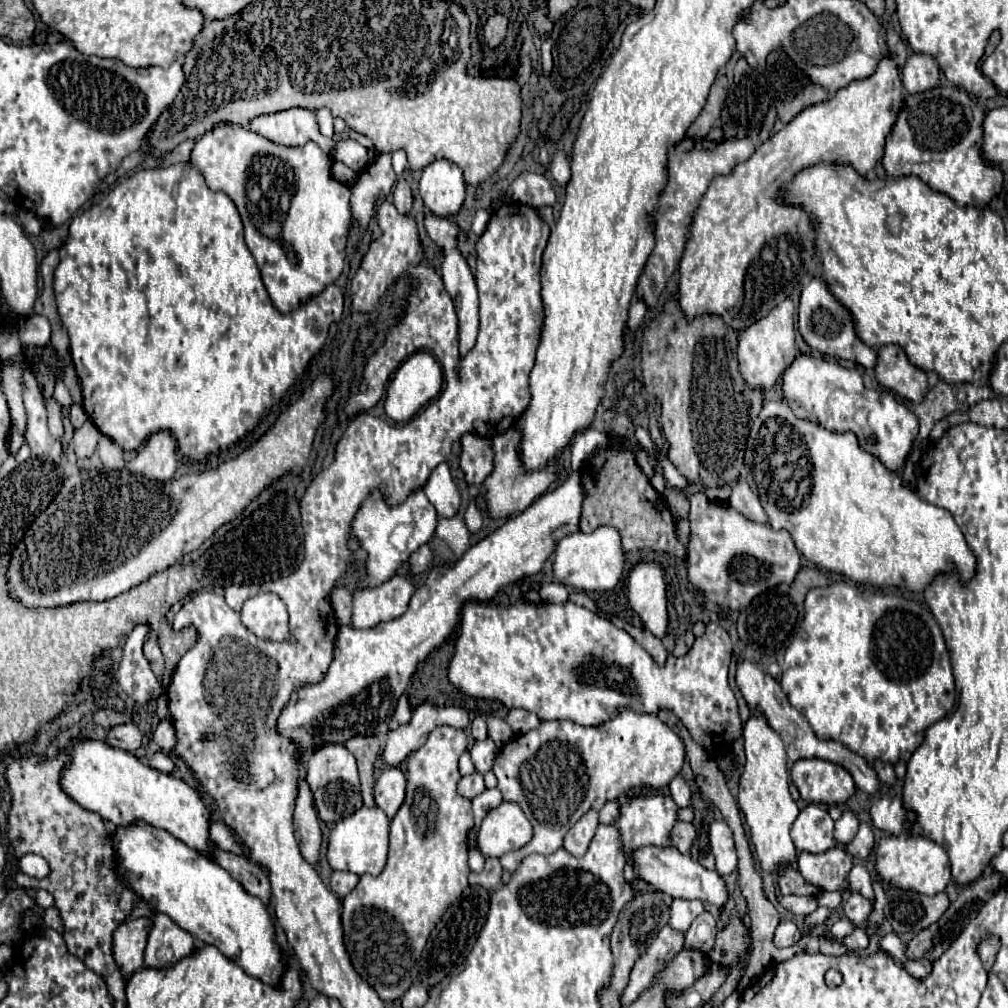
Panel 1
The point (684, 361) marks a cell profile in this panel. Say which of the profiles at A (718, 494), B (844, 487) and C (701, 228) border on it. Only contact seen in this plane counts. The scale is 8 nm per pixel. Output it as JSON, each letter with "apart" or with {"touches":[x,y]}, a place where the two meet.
{"A":{"touches":[716,486]},"B":{"touches":[747,437]},"C":{"touches":[702,315]}}

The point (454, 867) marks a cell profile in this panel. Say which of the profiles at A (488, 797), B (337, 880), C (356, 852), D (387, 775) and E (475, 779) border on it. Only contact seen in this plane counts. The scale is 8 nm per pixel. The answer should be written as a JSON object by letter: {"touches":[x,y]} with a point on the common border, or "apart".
{"A":{"touches":[472,812]},"B":{"touches":[353,888]},"C":{"touches":[386,855]},"D":{"touches":[404,796]},"E":{"touches":[459,792]}}

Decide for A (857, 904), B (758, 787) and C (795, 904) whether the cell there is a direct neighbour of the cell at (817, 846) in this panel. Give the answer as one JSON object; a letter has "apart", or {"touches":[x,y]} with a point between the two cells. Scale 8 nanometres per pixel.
{"A":"apart","B":{"touches":[791,835]},"C":"apart"}

